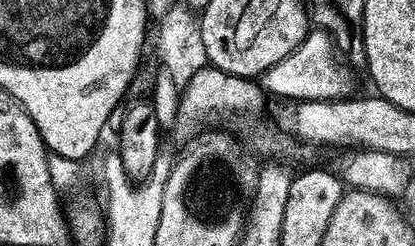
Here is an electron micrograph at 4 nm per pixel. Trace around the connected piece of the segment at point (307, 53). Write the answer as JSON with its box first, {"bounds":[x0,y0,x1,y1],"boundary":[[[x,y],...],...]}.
{"bounds":[260,31,353,103],"boundary":[[[311,31],[305,42],[296,49],[284,62],[276,62],[272,70],[268,70],[260,78],[262,91],[271,97],[279,96],[282,100],[310,103],[312,101],[326,101],[334,103],[336,100],[347,99],[353,92],[352,82],[346,74],[345,67],[338,64],[338,52],[331,37],[324,31]]]}

